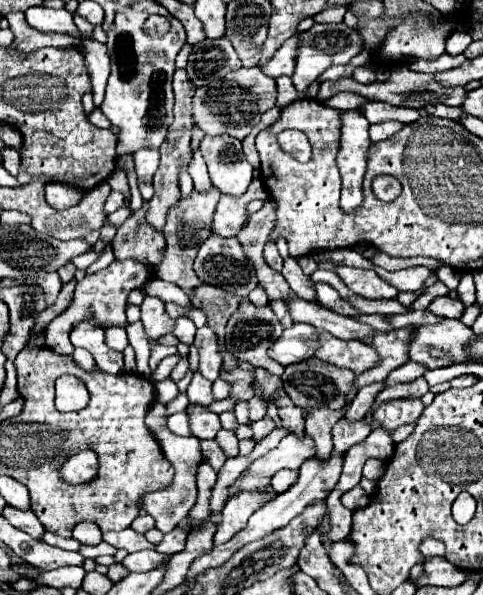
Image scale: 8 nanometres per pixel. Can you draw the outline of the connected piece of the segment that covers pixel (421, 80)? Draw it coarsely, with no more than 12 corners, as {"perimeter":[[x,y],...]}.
{"perimeter":[[397,67],[389,81],[321,83],[317,99],[339,91],[371,101],[423,109],[429,103],[461,105],[467,89],[443,87],[429,73]]}

